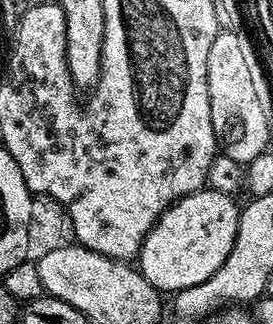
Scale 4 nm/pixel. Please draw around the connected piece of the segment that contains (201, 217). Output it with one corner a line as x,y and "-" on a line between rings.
202,189
172,203
143,241
139,256
141,275
162,293
176,293
206,283
215,269
227,261
231,245
235,245
242,210
236,201
227,193

